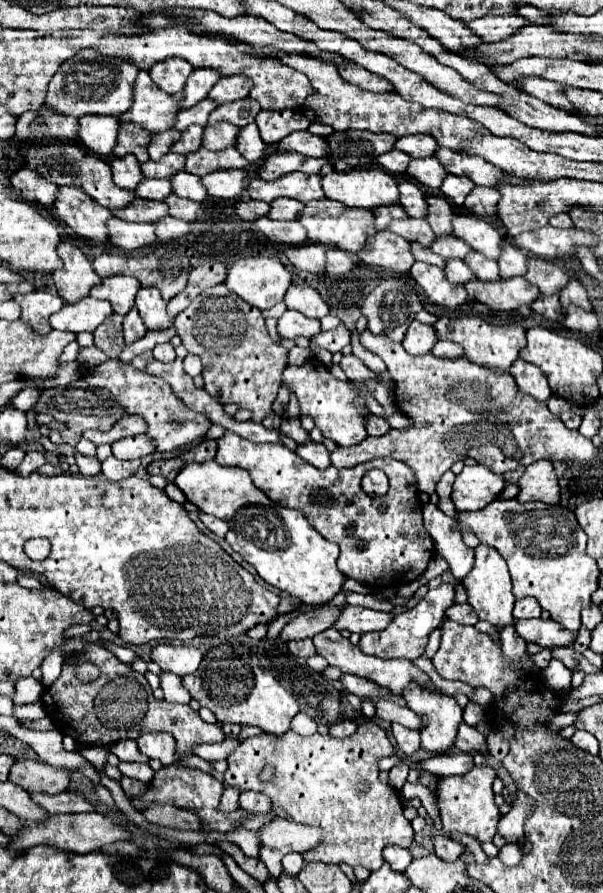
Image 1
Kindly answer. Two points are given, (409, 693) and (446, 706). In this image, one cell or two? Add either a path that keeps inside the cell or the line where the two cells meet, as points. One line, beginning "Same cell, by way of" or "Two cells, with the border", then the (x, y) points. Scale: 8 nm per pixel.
Same cell, by way of (443, 711)

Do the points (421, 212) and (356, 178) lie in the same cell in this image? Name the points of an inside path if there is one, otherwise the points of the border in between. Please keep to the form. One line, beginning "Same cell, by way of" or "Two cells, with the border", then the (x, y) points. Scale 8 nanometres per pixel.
Two cells, with the border (399, 178), (397, 183), (400, 195), (399, 204)

